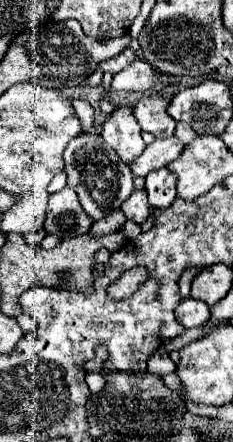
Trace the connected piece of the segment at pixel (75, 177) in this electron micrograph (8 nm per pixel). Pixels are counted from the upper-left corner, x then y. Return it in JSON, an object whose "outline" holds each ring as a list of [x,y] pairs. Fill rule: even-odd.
{"outline":[[[80,133],[76,139],[72,139],[64,151],[64,161],[68,185],[76,189],[84,211],[88,211],[94,221],[118,211],[134,191],[134,173],[96,133]]]}

